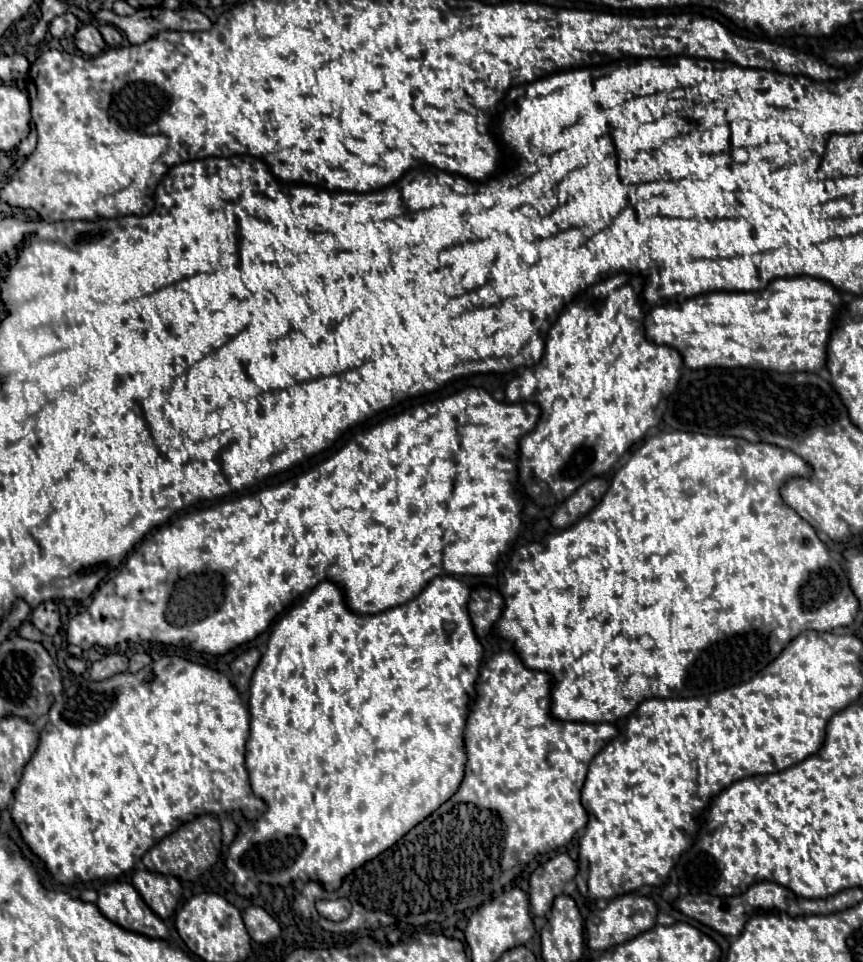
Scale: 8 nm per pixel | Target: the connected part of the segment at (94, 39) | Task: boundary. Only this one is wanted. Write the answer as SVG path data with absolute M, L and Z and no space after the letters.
M86 24L86 26L78 28L76 38L74 38L74 44L84 54L90 54L90 56L96 56L96 54L100 54L106 48L104 38L102 38L102 34L98 32L98 28L94 24Z

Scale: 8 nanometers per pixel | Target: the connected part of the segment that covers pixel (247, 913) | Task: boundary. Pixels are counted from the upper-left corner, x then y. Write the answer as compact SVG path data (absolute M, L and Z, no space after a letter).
M248 906L242 910L246 930L256 942L270 942L280 934L278 922L260 906Z

